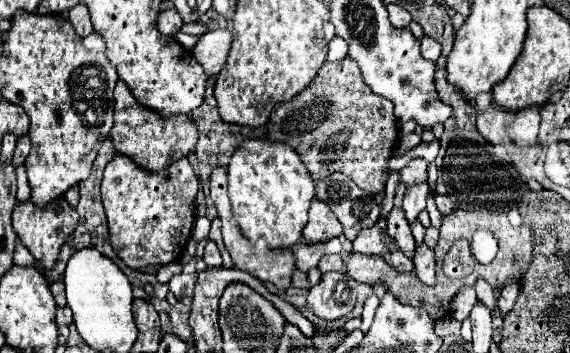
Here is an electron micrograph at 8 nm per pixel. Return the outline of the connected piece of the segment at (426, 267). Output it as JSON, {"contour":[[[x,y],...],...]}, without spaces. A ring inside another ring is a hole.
{"contour":[[[426,244],[418,246],[418,252],[414,256],[414,270],[416,270],[416,276],[418,276],[418,280],[422,284],[426,284],[426,286],[434,286],[436,284],[434,266],[436,266],[434,250],[430,250]]]}

